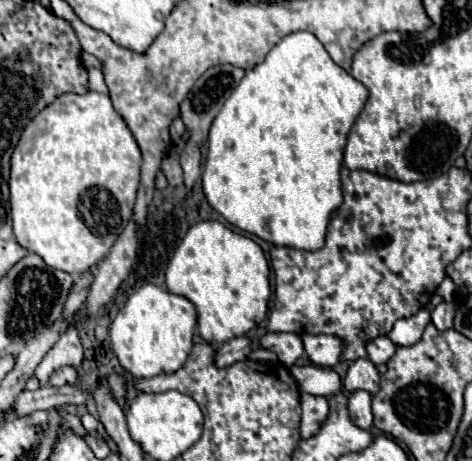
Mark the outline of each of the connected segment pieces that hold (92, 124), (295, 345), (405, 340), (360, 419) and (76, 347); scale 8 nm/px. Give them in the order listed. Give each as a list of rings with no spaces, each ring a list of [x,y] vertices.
[[[60,94],[40,110],[20,134],[10,160],[10,210],[14,220],[14,236],[20,246],[36,252],[48,266],[68,274],[82,274],[96,266],[110,250],[118,234],[126,228],[136,190],[140,184],[140,148],[114,110],[108,94]]]
[[[264,334],[260,338],[260,346],[272,350],[280,362],[294,366],[294,362],[304,354],[304,346],[298,334]]]
[[[422,308],[420,312],[416,312],[410,318],[398,320],[392,328],[392,332],[388,334],[388,338],[396,344],[396,346],[412,346],[420,340],[422,330],[428,326],[430,322],[430,310]]]
[[[352,392],[348,396],[348,412],[350,412],[350,418],[352,422],[358,426],[358,428],[364,428],[364,430],[370,430],[372,428],[372,396],[368,392]]]
[[[70,328],[60,336],[60,340],[50,348],[44,360],[38,364],[34,376],[38,376],[40,384],[48,384],[48,376],[60,366],[78,366],[82,362],[82,344],[78,340],[76,328]]]

